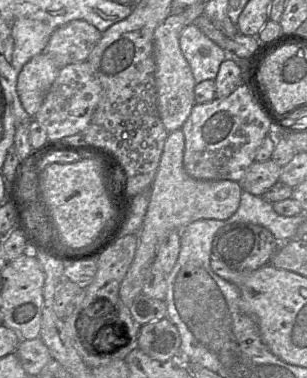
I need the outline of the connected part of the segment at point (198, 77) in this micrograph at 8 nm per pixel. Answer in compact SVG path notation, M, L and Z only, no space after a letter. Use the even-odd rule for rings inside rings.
M196 25L183 28L179 37L180 49L187 60L195 83L215 79L225 51L209 39Z

